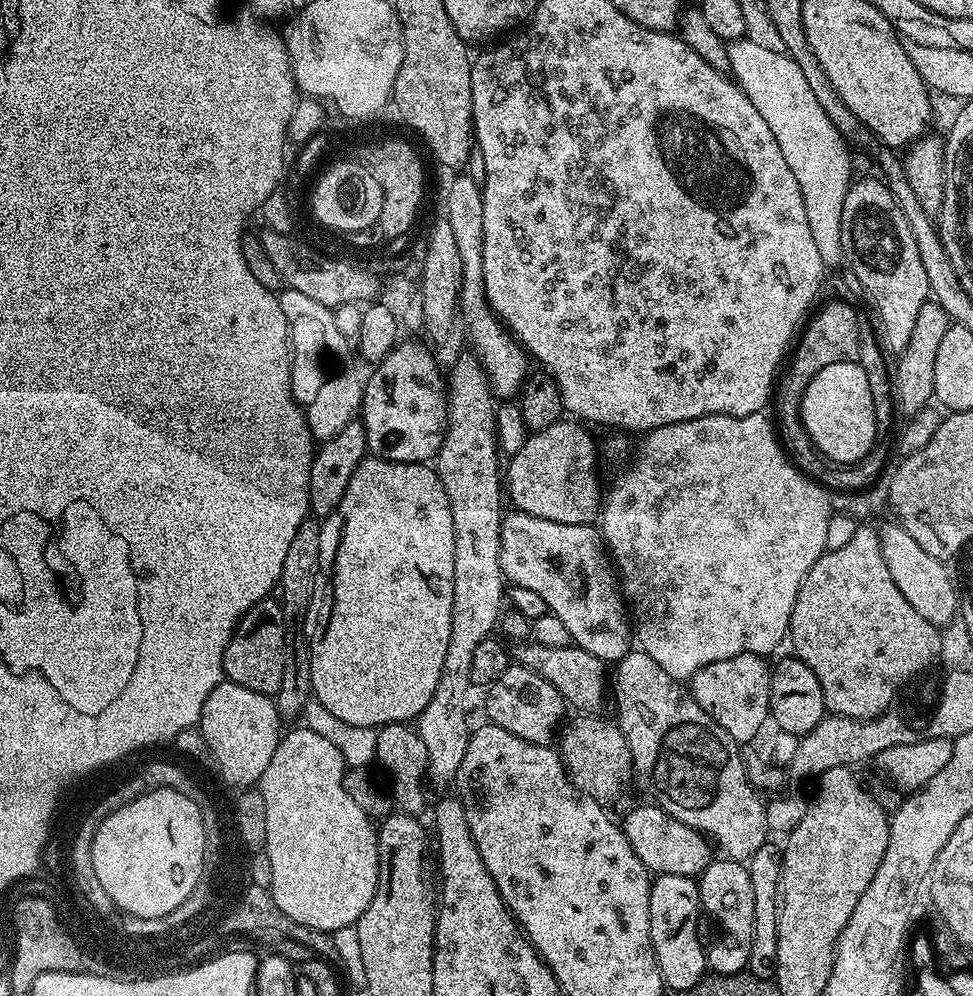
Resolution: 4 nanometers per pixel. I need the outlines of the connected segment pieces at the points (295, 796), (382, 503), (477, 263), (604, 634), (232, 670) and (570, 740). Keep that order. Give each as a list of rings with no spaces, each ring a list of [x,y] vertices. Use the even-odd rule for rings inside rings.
[[[298,726],[293,732],[281,735],[274,758],[270,758],[270,766],[266,766],[258,785],[262,802],[266,802],[265,846],[270,858],[274,901],[279,903],[282,914],[294,922],[329,934],[355,925],[374,898],[380,873],[377,829],[366,813],[358,810],[358,802],[350,798],[344,785],[345,771],[342,754],[329,739]]]
[[[369,455],[358,470],[350,477],[350,486],[342,494],[342,502],[335,512],[323,517],[318,538],[321,569],[332,568],[332,577],[328,580],[328,592],[332,595],[332,609],[320,612],[316,616],[316,629],[310,632],[310,678],[312,695],[326,710],[353,726],[379,729],[385,724],[402,724],[415,721],[426,710],[426,702],[434,695],[434,686],[442,678],[442,661],[446,658],[446,646],[450,646],[450,626],[452,625],[452,607],[454,606],[454,518],[450,514],[450,502],[446,490],[440,481],[435,467],[424,462],[403,464],[393,460],[384,460],[380,456]]]
[[[467,174],[456,176],[448,188],[448,197],[444,200],[443,215],[448,218],[454,230],[455,245],[460,255],[460,293],[458,310],[468,336],[493,395],[500,400],[513,399],[523,387],[530,368],[527,353],[507,327],[494,315],[484,293],[484,275],[482,274],[482,186],[474,182]]]
[[[513,509],[501,517],[500,555],[499,566],[505,579],[513,587],[525,586],[537,591],[548,605],[549,613],[566,626],[569,639],[577,647],[594,654],[606,664],[615,664],[631,651],[634,634],[628,608],[603,537],[595,525],[551,522]]]
[[[269,598],[258,602],[237,624],[236,632],[226,646],[225,677],[233,684],[246,686],[246,690],[275,697],[278,686],[282,686],[282,670],[286,666],[285,643],[284,611],[280,609],[279,599]]]
[[[576,714],[570,720],[563,725],[558,736],[558,751],[564,761],[564,771],[579,792],[594,798],[599,804],[611,806],[615,800],[623,798],[628,783],[634,779],[628,739],[617,724],[611,719],[603,720],[600,714]]]

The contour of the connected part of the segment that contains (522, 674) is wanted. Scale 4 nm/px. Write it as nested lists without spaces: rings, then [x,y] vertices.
[[[512,662],[509,663],[506,670],[502,670],[502,678],[498,678],[498,682],[487,685],[485,692],[488,693],[484,696],[484,712],[488,715],[485,717],[491,723],[502,726],[502,730],[510,730],[510,734],[518,734],[518,738],[522,738],[526,742],[551,745],[557,739],[558,729],[565,719],[566,701],[563,696],[558,694],[558,690],[554,690],[554,686],[550,686],[550,682],[546,682],[546,678]]]

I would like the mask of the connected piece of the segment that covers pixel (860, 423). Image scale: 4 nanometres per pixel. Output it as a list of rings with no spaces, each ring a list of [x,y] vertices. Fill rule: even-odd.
[[[855,360],[825,366],[811,378],[801,399],[800,416],[818,450],[833,464],[858,463],[877,442],[870,381]]]

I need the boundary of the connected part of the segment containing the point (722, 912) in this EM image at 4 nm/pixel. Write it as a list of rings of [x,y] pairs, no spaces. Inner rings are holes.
[[[716,858],[706,866],[704,872],[700,873],[698,883],[700,886],[701,909],[706,913],[707,919],[709,916],[720,927],[720,948],[724,952],[729,952],[727,971],[741,971],[748,963],[752,935],[754,934],[754,886],[750,886],[748,869],[741,861]]]

